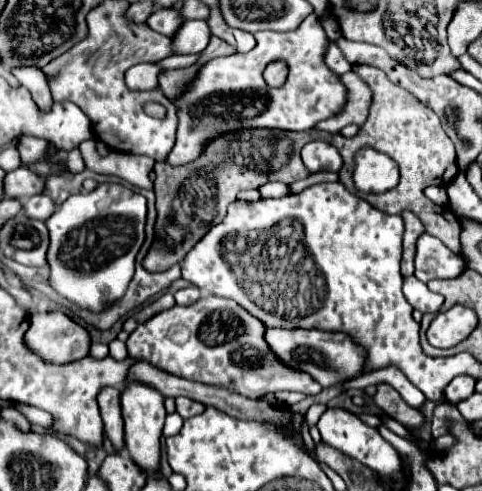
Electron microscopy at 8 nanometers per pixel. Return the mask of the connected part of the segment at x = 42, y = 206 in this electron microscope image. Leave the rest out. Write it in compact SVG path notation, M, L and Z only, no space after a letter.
M44 193L22 199L22 213L26 217L30 217L30 219L46 221L50 217L50 213L54 213L54 211L56 211L54 201L48 195L44 195Z

